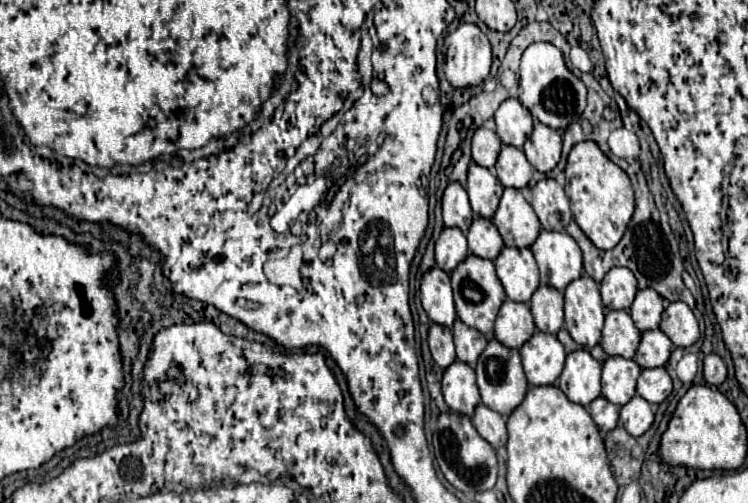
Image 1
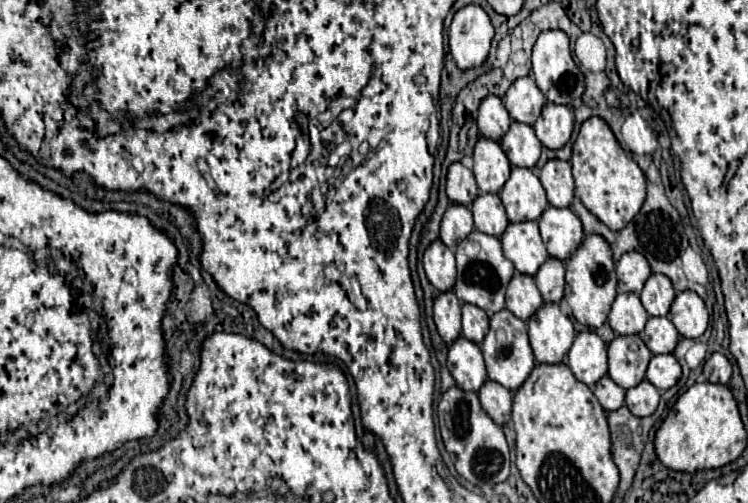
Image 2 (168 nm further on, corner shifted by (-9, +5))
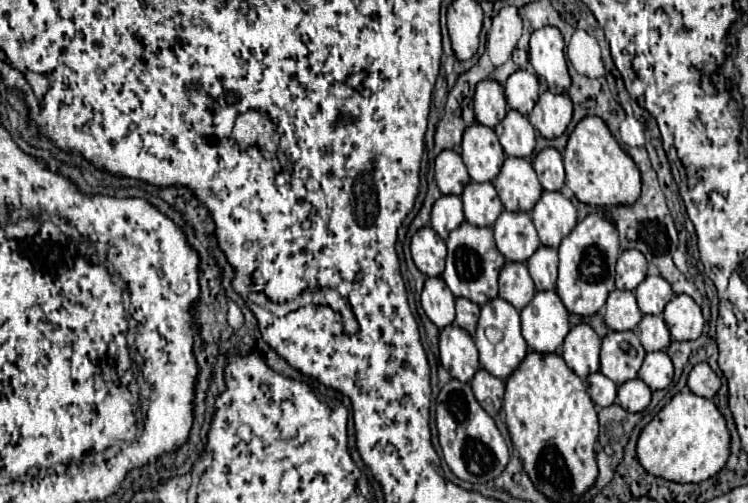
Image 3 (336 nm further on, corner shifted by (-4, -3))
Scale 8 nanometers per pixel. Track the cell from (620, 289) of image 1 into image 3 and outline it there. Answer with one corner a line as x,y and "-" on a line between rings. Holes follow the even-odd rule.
625,250
617,260
617,288
635,290
647,276
647,260
639,250

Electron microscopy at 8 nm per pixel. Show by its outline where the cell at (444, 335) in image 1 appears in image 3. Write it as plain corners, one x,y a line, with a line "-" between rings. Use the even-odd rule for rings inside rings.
427,278
421,294
421,306
439,330
455,320
455,296
445,286
443,278

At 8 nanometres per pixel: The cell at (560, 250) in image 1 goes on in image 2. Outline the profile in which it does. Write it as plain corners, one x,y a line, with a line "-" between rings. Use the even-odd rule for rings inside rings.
548,206
538,218
538,226
548,254
558,260
570,258
570,250
574,250
584,236
582,222
572,208

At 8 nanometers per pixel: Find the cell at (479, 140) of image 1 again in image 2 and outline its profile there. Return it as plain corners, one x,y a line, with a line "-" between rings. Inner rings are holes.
492,94
492,96
486,96
480,102
476,122
478,122
478,128
480,128
482,136
500,140
502,134
506,134
506,130
508,130
508,126
510,126
512,120
510,120
508,110
502,104
502,98
498,98
498,96

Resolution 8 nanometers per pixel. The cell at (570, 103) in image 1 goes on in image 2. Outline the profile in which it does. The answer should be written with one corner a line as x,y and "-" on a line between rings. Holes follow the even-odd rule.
546,30
538,36
532,50
532,76
548,102
572,106
574,102
580,100
584,90
584,74
574,64
570,52
570,40
562,30

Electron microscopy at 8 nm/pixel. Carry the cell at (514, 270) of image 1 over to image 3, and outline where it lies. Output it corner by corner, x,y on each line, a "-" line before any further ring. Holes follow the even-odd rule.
501,212
495,226
495,242
507,262
529,262
535,250
541,246
531,216
525,212

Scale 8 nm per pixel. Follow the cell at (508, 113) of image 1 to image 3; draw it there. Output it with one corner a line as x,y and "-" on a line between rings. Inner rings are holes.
517,70
515,74
509,76
509,80
505,84
507,106
525,116
529,116
533,106
537,104
539,92
541,92
541,84
539,84
537,76
529,70

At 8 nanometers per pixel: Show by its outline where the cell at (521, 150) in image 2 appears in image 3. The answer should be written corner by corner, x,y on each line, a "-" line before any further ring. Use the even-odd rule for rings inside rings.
509,110
495,126
495,134
509,158
529,158
535,150
535,130
529,120
515,110

